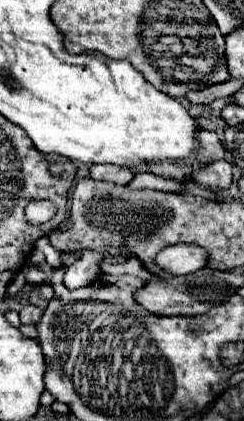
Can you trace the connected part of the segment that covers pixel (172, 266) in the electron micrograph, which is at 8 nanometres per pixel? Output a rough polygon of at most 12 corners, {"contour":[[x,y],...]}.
{"contour":[[175,245],[155,257],[169,275],[189,275],[205,267],[207,251]]}

